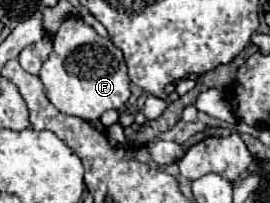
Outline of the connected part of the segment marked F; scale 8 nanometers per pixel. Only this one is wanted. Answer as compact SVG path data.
M79 16L67 18L53 36L53 52L43 64L39 78L57 110L87 122L97 120L107 110L123 108L131 96L123 52L109 38L101 38Z

